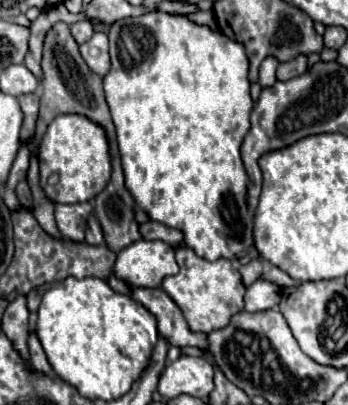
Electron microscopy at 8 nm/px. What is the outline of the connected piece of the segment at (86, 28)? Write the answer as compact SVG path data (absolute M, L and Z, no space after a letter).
M90 21L74 23L70 29L72 29L72 37L76 39L76 43L84 43L84 41L88 41L94 35L94 27L92 27Z

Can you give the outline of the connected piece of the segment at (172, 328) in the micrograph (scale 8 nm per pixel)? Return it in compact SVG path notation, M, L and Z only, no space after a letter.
M132 289L132 297L144 303L152 315L156 315L160 337L174 347L200 347L208 349L208 337L204 333L192 333L182 311L162 289Z

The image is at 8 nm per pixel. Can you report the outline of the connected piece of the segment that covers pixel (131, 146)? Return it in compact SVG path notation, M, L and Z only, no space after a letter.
M152 11L140 17L128 17L126 21L116 21L110 25L108 31L110 37L110 57L112 57L112 69L104 77L104 91L106 91L106 101L112 113L112 121L116 127L116 139L118 139L118 149L120 149L120 159L122 159L122 169L124 177L128 183L128 191L132 191L132 197L136 199L136 205L152 219L158 223L164 223L168 227L180 229L184 233L184 243L196 251L196 255L216 261L220 257L234 261L244 255L248 255L248 249L254 245L252 237L252 227L254 227L254 215L248 211L248 177L244 173L244 165L240 159L240 145L250 131L250 111L252 111L252 97L250 97L250 81L248 81L248 59L246 51L240 43L228 39L222 33L216 33L208 27L196 25L188 21L182 15L170 15L170 13L160 13Z

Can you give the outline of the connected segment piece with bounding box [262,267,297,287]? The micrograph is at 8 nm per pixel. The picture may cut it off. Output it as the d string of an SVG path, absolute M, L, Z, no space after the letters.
M277 267L272 268L271 271L263 275L262 278L268 279L280 287L293 287L297 285L297 281Z

